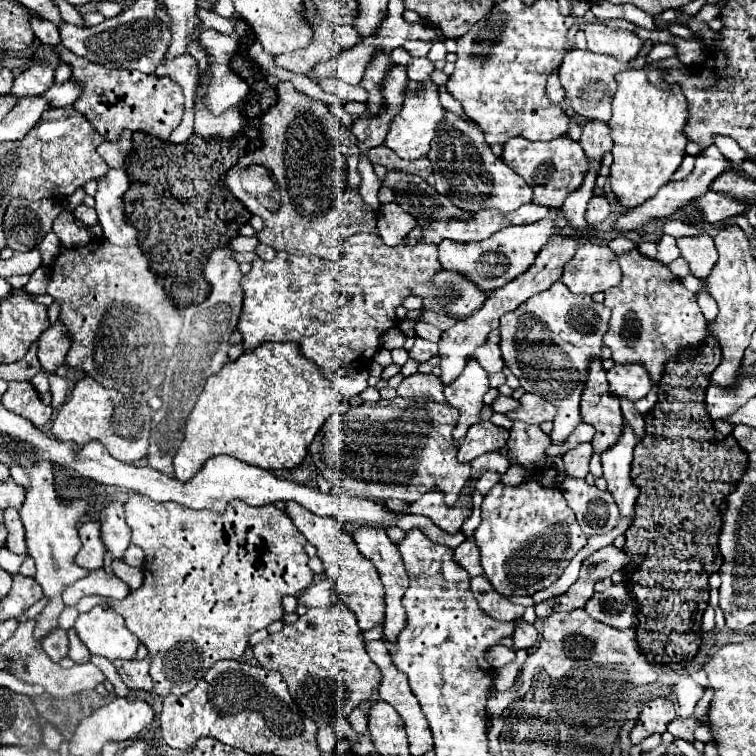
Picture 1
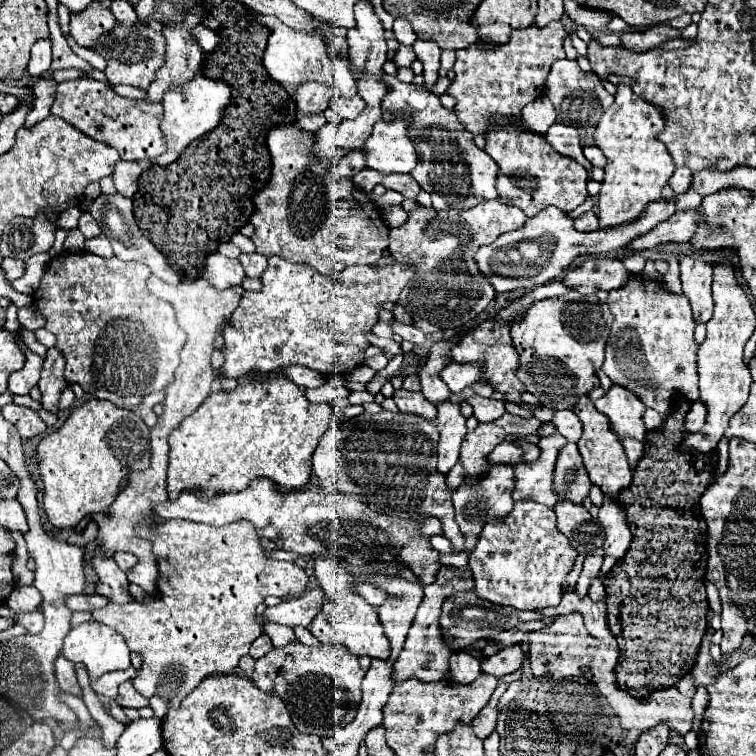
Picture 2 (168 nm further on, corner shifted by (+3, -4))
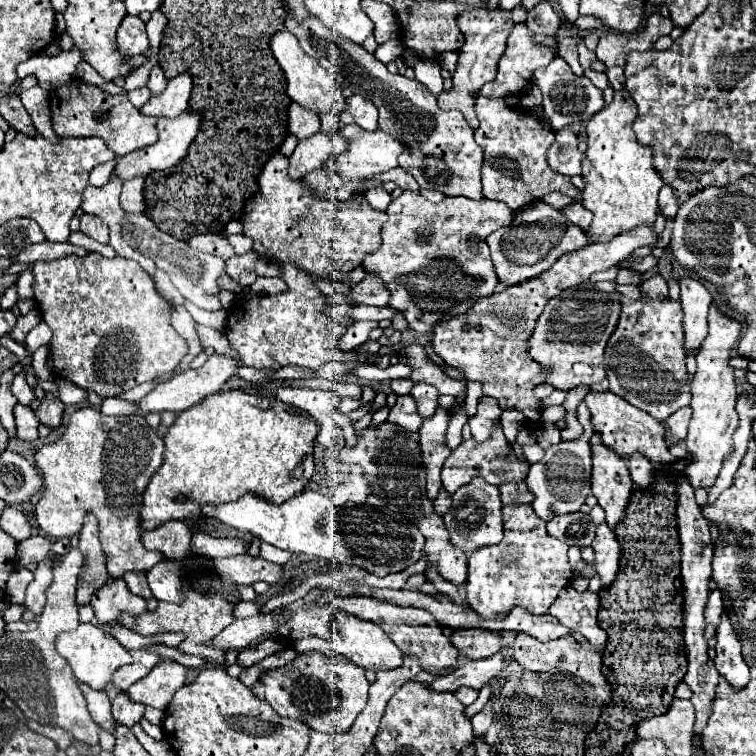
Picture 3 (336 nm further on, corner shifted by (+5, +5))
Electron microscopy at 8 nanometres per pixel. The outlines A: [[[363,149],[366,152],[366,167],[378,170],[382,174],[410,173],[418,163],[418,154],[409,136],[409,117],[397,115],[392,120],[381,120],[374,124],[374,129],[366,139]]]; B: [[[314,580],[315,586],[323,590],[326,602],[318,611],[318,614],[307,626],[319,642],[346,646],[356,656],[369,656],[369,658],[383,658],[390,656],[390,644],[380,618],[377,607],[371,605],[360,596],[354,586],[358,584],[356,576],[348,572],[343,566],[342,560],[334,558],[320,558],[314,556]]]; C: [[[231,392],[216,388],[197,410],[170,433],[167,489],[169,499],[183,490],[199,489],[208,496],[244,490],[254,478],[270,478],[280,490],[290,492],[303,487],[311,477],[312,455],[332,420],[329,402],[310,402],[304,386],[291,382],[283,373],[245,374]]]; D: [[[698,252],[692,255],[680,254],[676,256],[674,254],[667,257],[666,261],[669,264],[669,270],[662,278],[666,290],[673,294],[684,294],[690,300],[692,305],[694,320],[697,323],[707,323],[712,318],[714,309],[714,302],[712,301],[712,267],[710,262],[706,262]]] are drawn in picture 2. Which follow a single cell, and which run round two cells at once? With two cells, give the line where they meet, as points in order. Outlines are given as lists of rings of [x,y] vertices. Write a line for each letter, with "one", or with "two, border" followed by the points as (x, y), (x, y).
A: one
B: one
C: one
D: two, border (677, 256), (678, 277), (683, 292)

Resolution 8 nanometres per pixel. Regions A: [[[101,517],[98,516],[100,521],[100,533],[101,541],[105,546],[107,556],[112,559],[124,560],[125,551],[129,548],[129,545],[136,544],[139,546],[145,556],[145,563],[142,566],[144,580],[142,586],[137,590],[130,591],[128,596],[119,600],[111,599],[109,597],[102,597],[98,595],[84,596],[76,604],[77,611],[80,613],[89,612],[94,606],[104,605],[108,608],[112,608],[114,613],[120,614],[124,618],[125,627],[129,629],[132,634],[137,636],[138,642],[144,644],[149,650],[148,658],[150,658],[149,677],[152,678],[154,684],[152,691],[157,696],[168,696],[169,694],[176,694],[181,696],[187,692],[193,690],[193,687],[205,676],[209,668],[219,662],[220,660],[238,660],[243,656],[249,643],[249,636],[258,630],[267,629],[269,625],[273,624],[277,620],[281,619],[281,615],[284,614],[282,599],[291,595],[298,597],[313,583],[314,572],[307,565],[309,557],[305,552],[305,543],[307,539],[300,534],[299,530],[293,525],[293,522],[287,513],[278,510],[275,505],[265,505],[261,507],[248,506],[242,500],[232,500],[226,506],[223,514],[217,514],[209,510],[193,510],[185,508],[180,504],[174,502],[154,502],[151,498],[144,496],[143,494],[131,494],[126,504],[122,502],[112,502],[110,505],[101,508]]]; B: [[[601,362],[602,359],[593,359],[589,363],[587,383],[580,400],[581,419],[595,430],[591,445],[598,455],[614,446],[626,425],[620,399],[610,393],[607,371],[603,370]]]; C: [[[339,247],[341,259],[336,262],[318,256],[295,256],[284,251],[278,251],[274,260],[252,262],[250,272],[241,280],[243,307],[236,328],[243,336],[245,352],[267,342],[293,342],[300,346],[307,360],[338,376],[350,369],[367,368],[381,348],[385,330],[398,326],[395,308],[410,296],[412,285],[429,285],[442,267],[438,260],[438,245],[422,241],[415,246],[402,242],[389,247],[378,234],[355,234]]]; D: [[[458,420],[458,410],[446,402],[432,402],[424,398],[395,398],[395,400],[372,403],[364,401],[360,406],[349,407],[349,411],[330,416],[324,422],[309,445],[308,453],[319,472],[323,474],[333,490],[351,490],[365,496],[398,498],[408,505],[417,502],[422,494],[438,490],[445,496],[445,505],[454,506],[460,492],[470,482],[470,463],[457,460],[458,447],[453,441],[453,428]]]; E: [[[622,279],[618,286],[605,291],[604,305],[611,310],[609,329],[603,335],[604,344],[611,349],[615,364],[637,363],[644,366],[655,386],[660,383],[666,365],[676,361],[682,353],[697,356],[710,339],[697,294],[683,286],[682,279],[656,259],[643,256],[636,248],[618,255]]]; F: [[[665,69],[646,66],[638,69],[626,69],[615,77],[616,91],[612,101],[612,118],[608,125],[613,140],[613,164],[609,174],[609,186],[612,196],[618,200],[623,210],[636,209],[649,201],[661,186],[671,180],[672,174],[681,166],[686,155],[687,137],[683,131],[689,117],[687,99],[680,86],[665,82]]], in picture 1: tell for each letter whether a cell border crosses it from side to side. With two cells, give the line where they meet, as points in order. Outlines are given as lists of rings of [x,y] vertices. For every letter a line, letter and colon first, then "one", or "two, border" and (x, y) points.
A: two, border (124, 505), (124, 520), (130, 529), (130, 540), (132, 542)
B: one
C: one
D: one
E: one
F: one

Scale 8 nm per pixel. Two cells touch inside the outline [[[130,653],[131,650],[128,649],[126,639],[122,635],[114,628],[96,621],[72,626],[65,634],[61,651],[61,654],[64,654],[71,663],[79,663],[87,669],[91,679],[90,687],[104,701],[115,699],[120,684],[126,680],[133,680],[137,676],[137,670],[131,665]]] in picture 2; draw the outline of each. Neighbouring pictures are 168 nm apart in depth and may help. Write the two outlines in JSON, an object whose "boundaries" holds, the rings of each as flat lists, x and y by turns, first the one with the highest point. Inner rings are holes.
{"boundaries":[[[96,621,84,622,79,626,71,627,65,634,61,654,64,654,71,663,79,663,88,671,90,679,98,678,108,672,121,671,130,668,131,650,126,645,126,639,118,634,114,628]],[[131,665,126,670,108,672,103,676,91,679,90,687,99,698,107,701,116,698,120,684,126,682,126,680,133,680,136,676,137,670]]]}

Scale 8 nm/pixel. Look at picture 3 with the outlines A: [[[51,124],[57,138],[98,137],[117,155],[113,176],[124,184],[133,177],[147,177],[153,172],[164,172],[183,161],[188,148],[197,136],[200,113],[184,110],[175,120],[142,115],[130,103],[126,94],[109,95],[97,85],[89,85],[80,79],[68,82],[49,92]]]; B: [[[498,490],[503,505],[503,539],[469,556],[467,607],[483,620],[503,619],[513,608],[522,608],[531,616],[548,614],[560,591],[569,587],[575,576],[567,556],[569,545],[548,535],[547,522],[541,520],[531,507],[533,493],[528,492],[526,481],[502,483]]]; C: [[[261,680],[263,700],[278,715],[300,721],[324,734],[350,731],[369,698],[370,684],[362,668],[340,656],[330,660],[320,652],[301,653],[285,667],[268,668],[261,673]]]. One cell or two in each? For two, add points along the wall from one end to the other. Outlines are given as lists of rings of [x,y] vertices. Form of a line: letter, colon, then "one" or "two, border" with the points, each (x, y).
A: two, border (157, 118), (157, 139), (149, 145), (137, 148), (117, 158)
B: two, border (530, 504), (511, 503), (503, 506)
C: one

